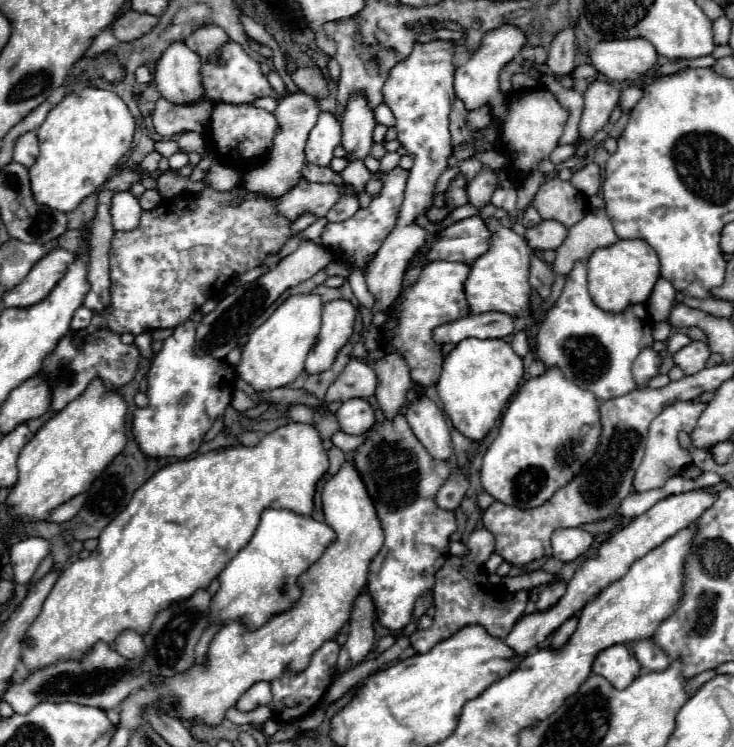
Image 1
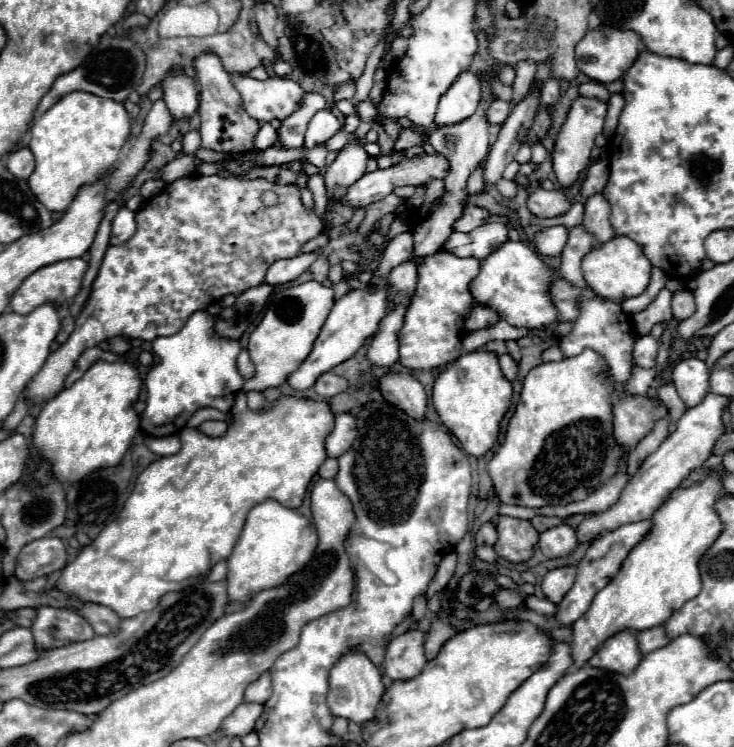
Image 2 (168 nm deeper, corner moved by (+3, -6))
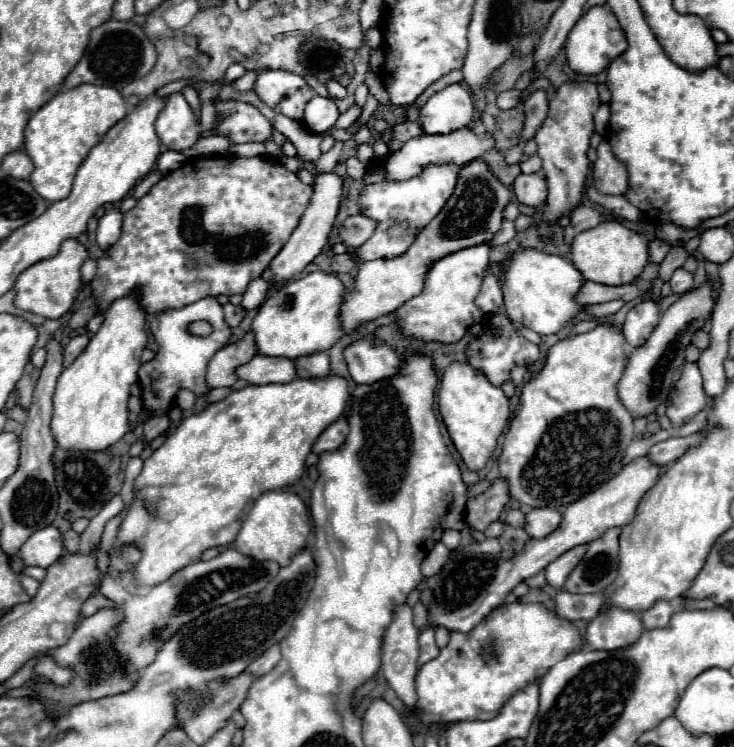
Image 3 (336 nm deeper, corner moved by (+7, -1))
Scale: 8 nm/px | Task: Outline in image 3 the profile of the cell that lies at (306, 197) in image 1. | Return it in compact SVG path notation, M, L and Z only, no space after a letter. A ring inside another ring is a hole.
M463 127L463 129L453 131L449 135L421 135L421 137L415 137L411 141L407 141L401 151L389 155L385 165L383 165L383 169L369 171L363 177L363 183L375 183L375 181L381 181L381 179L391 179L391 181L411 179L429 163L457 163L457 165L465 165L465 163L481 157L493 145L495 145L495 135L493 133L485 131L485 133L477 135L471 127Z

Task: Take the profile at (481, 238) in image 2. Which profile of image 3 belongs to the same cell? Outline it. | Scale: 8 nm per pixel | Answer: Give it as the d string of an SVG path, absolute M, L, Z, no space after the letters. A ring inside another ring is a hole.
M503 221L503 227L501 227L501 231L495 235L495 239L489 243L489 245L503 245L503 243L509 243L513 237L515 237L515 225L513 225L513 221Z

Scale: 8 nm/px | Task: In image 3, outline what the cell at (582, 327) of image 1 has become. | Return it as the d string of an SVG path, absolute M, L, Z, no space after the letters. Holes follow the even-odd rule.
M579 205L571 213L571 223L565 227L565 241L571 243L575 235L579 235L585 229L591 229L603 221L603 215L595 207Z

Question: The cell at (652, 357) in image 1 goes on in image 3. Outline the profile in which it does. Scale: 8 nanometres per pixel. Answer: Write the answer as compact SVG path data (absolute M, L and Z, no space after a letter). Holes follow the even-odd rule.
M651 299L637 303L623 323L623 335L631 347L641 347L659 323L659 305Z

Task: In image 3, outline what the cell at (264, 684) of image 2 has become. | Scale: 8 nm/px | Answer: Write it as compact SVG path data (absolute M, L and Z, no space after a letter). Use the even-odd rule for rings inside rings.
M279 645L269 647L259 659L255 659L255 661L247 667L247 673L255 675L255 677L261 677L261 675L265 675L267 671L271 671L271 667L275 667L275 663L279 663L279 659L281 659Z

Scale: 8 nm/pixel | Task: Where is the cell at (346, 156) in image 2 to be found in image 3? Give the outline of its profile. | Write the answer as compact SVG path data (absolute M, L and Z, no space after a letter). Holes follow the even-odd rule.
M323 173L315 179L313 187L315 187L315 193L311 197L311 203L309 203L299 227L293 231L291 239L279 251L279 255L263 271L263 275L267 275L267 279L271 279L271 283L281 283L281 281L295 279L321 253L321 249L327 243L327 235L333 229L333 221L335 221L335 215L337 215L337 209L339 209L339 203L341 203L343 181L337 173Z

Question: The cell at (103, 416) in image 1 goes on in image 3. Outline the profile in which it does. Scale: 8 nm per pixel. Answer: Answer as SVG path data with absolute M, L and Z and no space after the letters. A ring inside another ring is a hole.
M139 291L115 299L111 307L103 313L103 323L97 329L97 333L91 337L85 351L59 375L55 397L53 397L53 419L51 419L51 431L59 447L77 449L77 451L101 451L117 443L127 431L131 431L127 419L127 399L131 385L137 381L137 371L141 367L141 353L149 341L145 321L147 321L147 313L139 303Z

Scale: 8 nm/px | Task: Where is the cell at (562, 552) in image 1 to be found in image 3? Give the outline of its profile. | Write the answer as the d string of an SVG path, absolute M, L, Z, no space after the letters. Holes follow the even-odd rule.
M537 507L525 515L525 531L529 537L541 539L553 533L561 523L561 513L551 507Z

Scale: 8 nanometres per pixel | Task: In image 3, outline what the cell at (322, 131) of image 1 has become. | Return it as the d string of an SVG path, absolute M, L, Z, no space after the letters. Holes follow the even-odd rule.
M315 95L305 109L305 125L313 133L327 133L339 117L339 109L331 97Z

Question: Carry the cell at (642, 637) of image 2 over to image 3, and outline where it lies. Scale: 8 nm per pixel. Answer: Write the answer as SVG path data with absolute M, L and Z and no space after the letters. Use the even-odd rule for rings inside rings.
M659 599L651 609L643 611L641 613L641 619L643 619L643 625L645 629L657 629L657 627L665 627L673 615L675 607L671 601L665 601L665 599Z

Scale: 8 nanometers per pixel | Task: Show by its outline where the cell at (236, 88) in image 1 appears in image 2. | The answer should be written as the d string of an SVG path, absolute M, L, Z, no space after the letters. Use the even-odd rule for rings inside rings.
M231 74L233 86L241 96L241 106L257 122L271 122L273 118L287 118L303 98L301 86L291 78L267 78L265 82L253 80L247 74Z

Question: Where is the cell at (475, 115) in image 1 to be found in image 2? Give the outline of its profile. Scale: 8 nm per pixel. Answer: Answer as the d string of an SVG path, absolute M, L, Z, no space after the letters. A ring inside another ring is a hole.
M493 100L487 108L487 122L489 124L503 124L503 120L509 116L509 102L505 100Z

